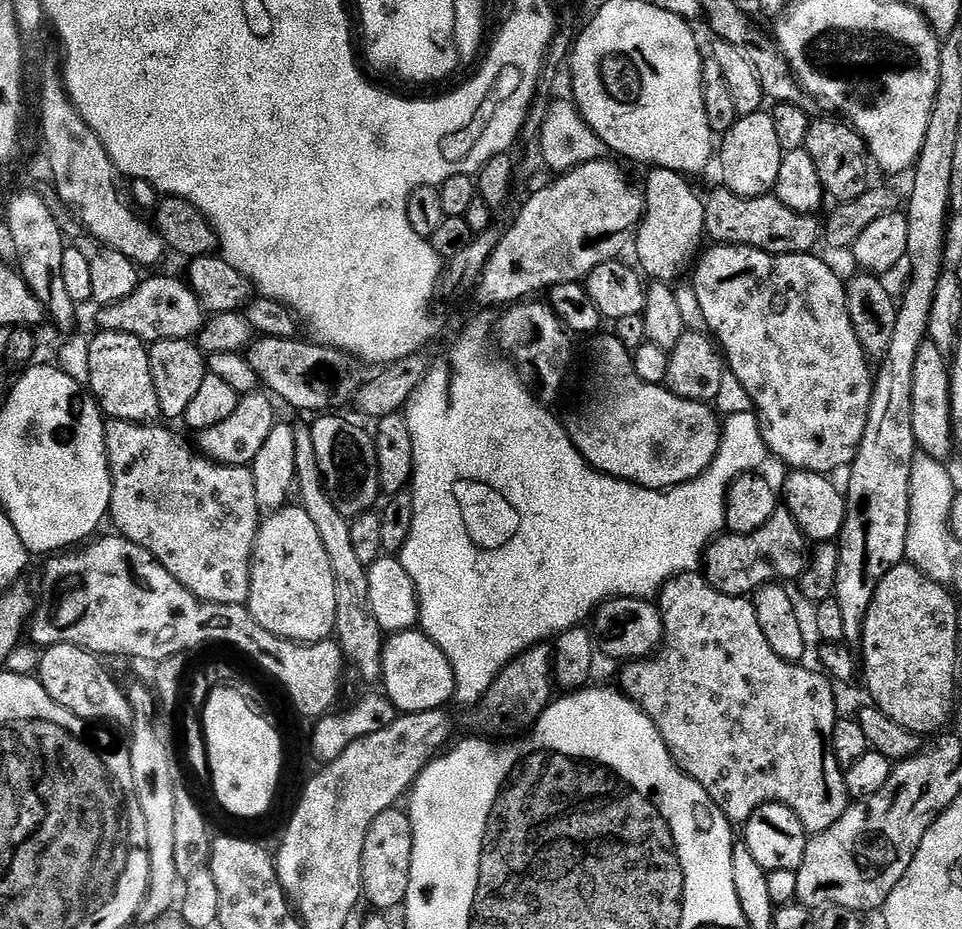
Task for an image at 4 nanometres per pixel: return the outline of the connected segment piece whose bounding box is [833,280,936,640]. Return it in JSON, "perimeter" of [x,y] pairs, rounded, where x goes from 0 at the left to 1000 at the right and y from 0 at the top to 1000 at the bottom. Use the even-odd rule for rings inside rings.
{"perimeter":[[[952,301],[943,310],[939,321],[936,321],[925,370],[914,391],[915,398],[912,398],[907,408],[896,476],[893,477],[889,493],[881,504],[884,512],[880,523],[877,523],[880,558],[871,578],[871,607],[866,643],[873,654],[878,686],[884,689],[894,684],[910,628],[916,624],[924,611],[939,606],[941,602],[941,579],[945,562],[945,510],[954,484],[948,454],[949,394],[953,377],[964,361],[972,314],[973,309],[969,301]]]}

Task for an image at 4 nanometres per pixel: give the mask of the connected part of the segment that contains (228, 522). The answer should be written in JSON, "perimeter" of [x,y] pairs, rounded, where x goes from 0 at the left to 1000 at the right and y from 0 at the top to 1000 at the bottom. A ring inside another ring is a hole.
{"perimeter":[[[113,451],[108,459],[108,485],[112,493],[112,510],[116,513],[116,526],[112,537],[111,559],[116,559],[116,564],[124,576],[130,577],[135,583],[148,588],[153,594],[168,608],[172,614],[186,626],[193,635],[198,636],[205,645],[223,650],[248,650],[256,642],[256,620],[249,610],[257,608],[260,603],[260,582],[263,580],[264,569],[268,564],[268,544],[265,536],[265,521],[262,518],[261,507],[257,503],[243,499],[227,499],[217,495],[203,481],[200,482],[183,465],[175,461],[165,461],[162,454],[142,454],[140,452]]]}

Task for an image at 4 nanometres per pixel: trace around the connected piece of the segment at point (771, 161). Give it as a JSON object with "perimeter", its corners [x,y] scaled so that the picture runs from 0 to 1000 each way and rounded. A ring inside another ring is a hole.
{"perimeter":[[[794,118],[766,127],[757,142],[752,143],[746,155],[746,175],[752,189],[752,201],[771,213],[788,213],[799,210],[806,203],[811,180],[815,170],[815,160],[809,153],[805,141],[805,129]]]}

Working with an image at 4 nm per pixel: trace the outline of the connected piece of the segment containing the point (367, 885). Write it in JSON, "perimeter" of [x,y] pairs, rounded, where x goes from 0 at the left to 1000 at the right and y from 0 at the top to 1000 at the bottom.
{"perimeter":[[[403,868],[383,887],[383,897],[376,900],[375,954],[377,968],[388,973],[388,978],[403,980],[417,972],[420,953],[424,946],[424,925],[428,921],[428,897],[423,873]]]}

